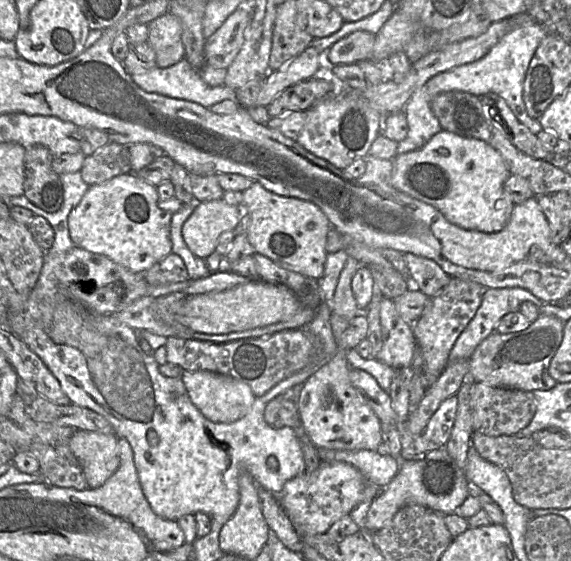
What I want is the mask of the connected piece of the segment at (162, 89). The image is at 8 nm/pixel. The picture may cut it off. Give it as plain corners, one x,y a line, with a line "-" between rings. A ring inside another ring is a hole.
185,58
169,67
155,67
144,73
132,74
131,77
146,92
194,102
206,108
223,100
235,100
235,90
226,86
211,87
207,85
200,76
200,70
194,69

